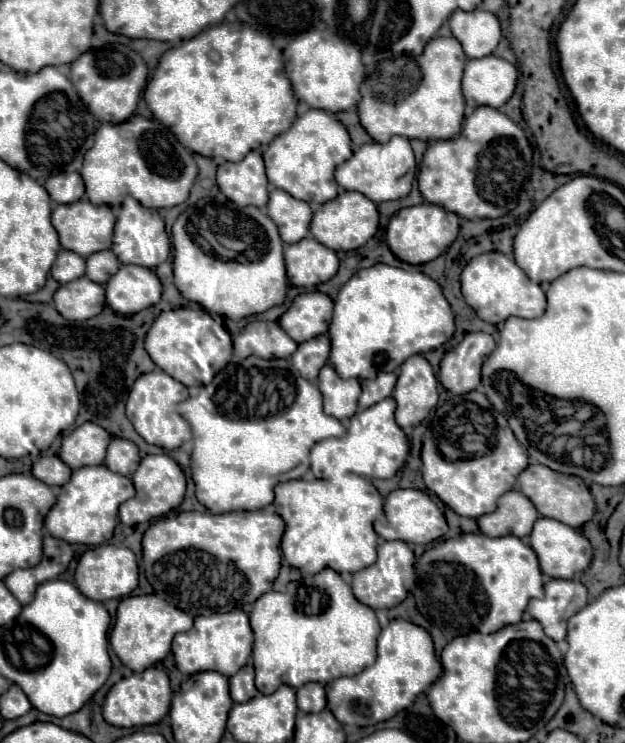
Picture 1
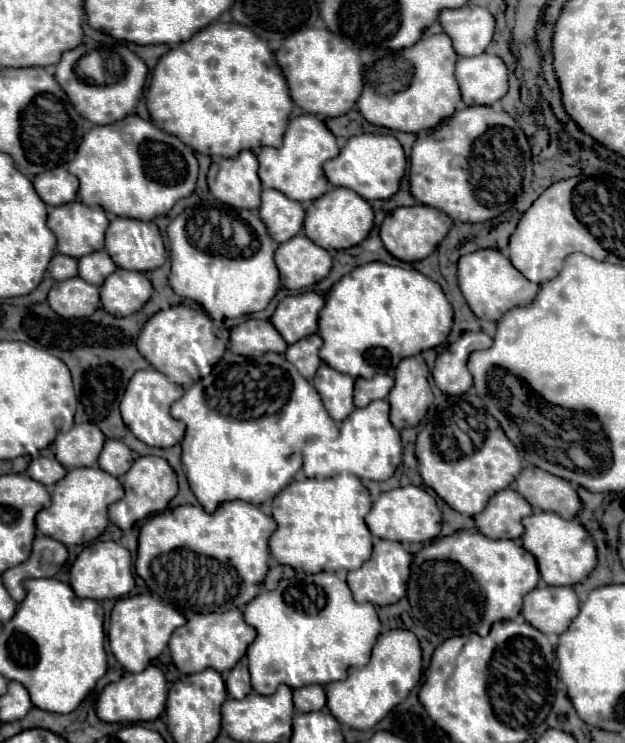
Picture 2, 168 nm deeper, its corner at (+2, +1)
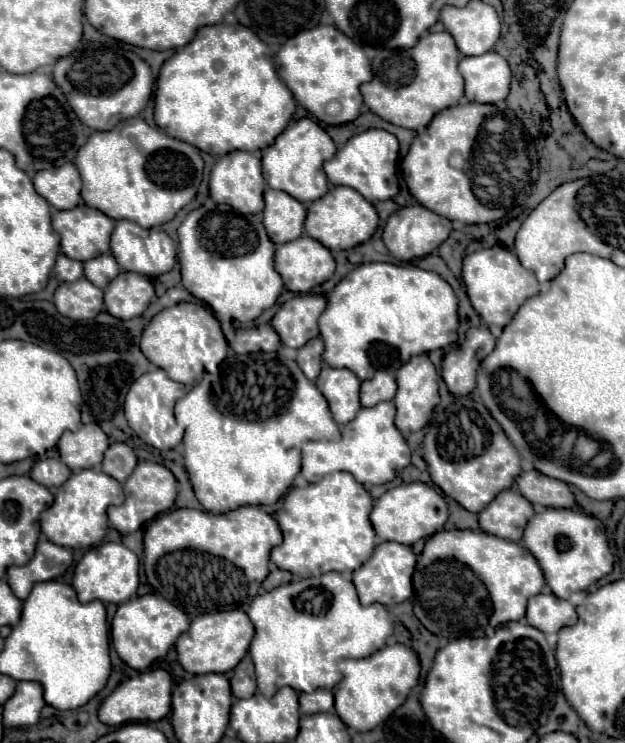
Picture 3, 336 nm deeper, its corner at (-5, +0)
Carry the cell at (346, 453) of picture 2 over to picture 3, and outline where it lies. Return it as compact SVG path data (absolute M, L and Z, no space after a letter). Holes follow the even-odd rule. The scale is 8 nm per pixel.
M380 402L372 408L362 408L358 416L342 428L340 440L308 440L302 444L302 476L308 482L316 482L332 472L350 472L360 484L392 482L396 472L410 464L410 448L394 426L394 414L396 406L392 402Z

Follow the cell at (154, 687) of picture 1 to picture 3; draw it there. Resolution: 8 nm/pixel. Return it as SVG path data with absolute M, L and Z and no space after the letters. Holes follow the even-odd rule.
M146 670L134 678L122 680L116 690L102 702L98 710L100 722L108 726L120 726L126 722L156 722L162 720L170 712L170 692L172 692L172 678L166 670Z

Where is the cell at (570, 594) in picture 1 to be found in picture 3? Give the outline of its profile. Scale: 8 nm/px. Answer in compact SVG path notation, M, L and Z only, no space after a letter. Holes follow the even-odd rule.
M536 594L528 600L526 622L544 634L558 632L566 624L576 622L576 608L554 594Z

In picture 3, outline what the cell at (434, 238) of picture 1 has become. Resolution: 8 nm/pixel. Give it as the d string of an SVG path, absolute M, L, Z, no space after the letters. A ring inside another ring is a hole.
M416 204L416 206L404 206L398 212L394 212L382 232L382 240L388 248L388 252L396 258L396 260L412 260L412 258L422 258L432 254L450 234L452 230L452 222L444 216L434 214L432 210Z

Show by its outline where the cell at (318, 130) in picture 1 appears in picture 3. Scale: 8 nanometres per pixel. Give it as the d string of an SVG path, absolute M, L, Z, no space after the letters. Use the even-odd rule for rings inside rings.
M302 118L290 124L272 146L268 146L262 154L262 174L270 188L288 192L292 198L300 202L314 202L324 192L328 192L328 178L324 176L322 164L336 154L336 144L326 134L322 126L318 126L310 118Z

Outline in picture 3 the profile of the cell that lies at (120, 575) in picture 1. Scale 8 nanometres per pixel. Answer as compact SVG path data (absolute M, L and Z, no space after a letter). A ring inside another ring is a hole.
M104 542L100 546L90 548L84 554L84 558L76 564L72 586L76 588L78 600L82 604L92 602L92 600L100 600L104 604L108 604L108 602L122 604L136 596L138 566L140 566L140 560L130 548L126 548L124 544L118 544L118 542Z

